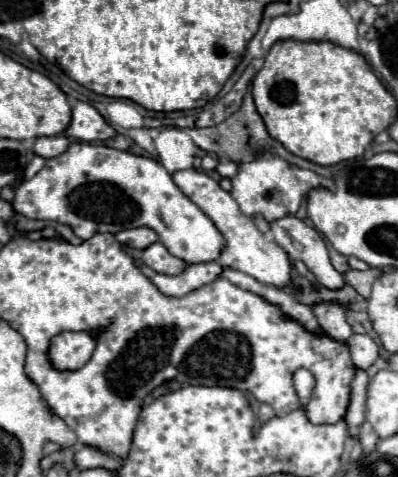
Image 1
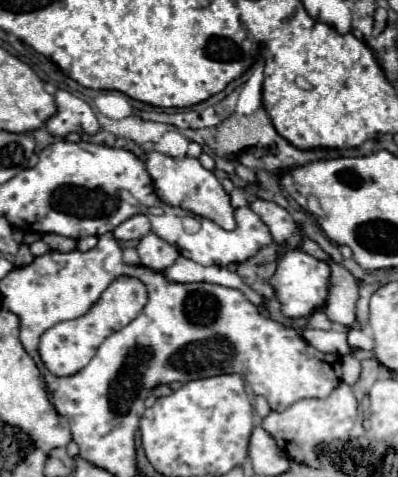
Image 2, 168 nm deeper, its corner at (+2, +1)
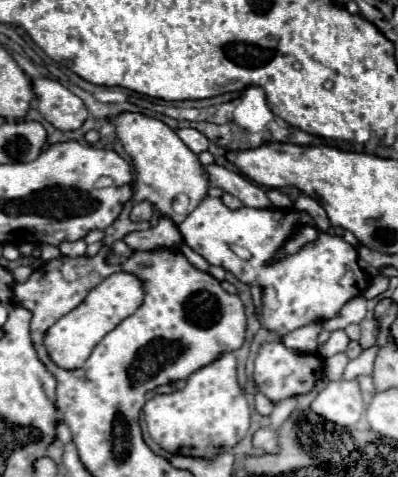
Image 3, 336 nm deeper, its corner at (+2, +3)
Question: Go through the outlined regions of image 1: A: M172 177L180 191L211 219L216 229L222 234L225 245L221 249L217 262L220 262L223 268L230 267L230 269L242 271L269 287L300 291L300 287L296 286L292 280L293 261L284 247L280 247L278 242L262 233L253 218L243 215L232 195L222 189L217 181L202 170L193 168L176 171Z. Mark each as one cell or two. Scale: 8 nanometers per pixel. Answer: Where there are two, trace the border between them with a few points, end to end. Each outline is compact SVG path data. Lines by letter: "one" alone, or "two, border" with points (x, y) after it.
A: one

